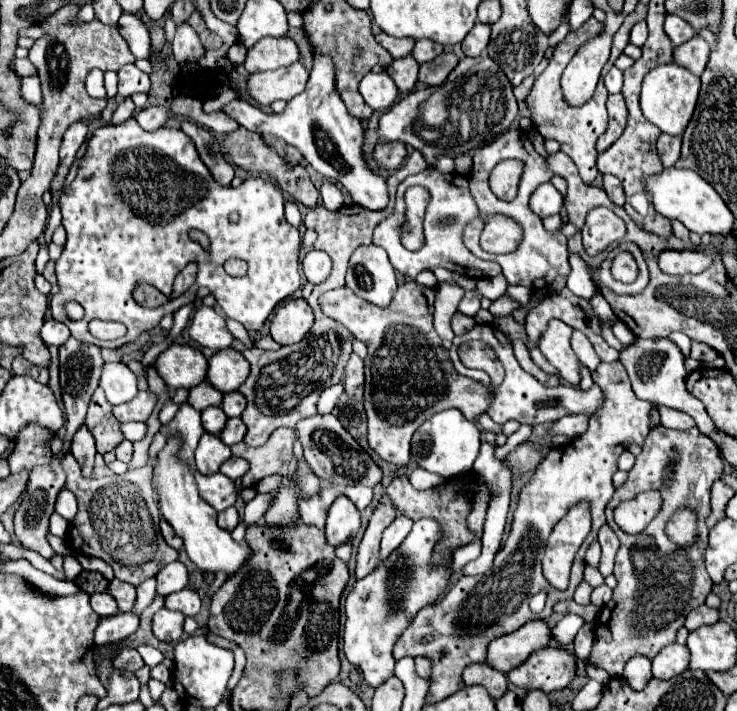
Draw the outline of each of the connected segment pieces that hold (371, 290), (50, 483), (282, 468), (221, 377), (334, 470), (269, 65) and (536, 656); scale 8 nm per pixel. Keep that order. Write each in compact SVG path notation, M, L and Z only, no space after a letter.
M375 244L357 248L349 260L347 288L359 298L385 308L397 290L395 270L387 252Z
M57 462L45 468L35 468L29 476L29 484L25 490L25 496L19 502L19 508L15 512L15 536L23 548L39 552L45 560L51 560L55 556L53 548L47 542L49 534L49 518L55 512L55 502L57 502L57 492L65 488L65 472Z
M277 428L271 438L267 440L267 444L263 444L261 448L251 448L245 442L233 444L231 452L245 458L251 468L249 472L243 476L241 486L255 486L257 480L271 476L271 474L289 474L289 466L293 460L293 440L295 440L295 432L291 428Z
M227 348L209 358L207 380L221 392L233 392L247 380L249 370L245 356L235 348Z
M311 416L297 424L297 436L303 444L305 460L313 468L313 472L331 484L339 486L351 486L351 484L363 484L363 486L377 486L383 478L383 470L375 464L375 460L369 456L367 450L359 446L359 442L341 426L341 422L333 416Z
M283 36L283 38L263 38L253 48L247 50L245 70L249 74L277 70L281 66L289 66L299 60L299 46Z
M547 646L539 652L533 652L519 668L511 670L507 674L507 678L519 686L519 688L525 688L525 690L543 690L543 692L553 692L553 690L561 690L565 686L569 686L569 682L575 678L575 672L577 672L577 656L565 648L553 648L553 646Z

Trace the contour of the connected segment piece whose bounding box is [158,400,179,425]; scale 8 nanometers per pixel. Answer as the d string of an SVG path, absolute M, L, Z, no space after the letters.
M171 400L167 401L158 415L162 425L169 423L174 418L178 409L179 409L179 405L175 404Z

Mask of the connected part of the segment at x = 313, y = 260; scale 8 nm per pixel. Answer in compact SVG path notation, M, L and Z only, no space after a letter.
M321 250L307 252L307 256L303 258L303 272L305 272L305 276L307 276L307 280L311 284L323 282L331 272L329 256L325 252L321 252Z

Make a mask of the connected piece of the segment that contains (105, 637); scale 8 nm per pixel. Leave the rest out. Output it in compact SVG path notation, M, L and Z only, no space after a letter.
M115 614L103 618L95 630L95 644L115 644L131 636L139 628L139 616L135 614Z

